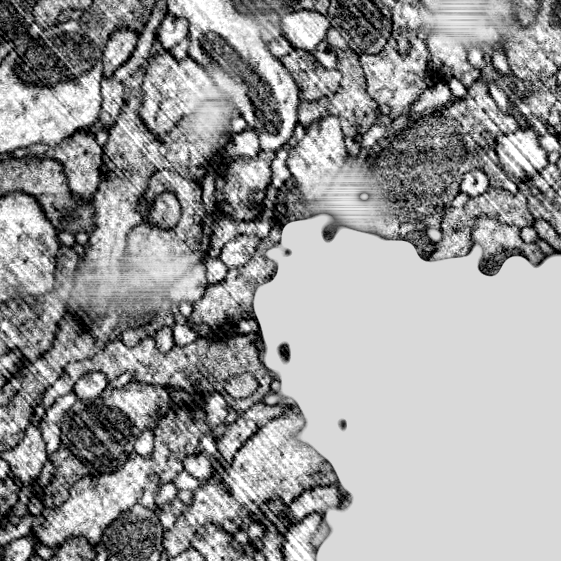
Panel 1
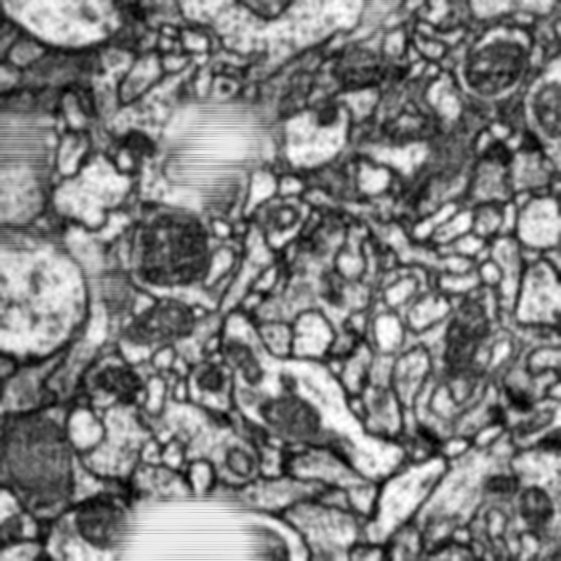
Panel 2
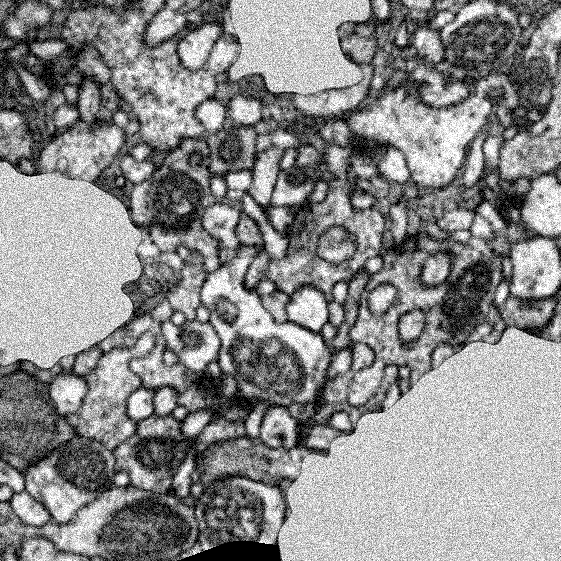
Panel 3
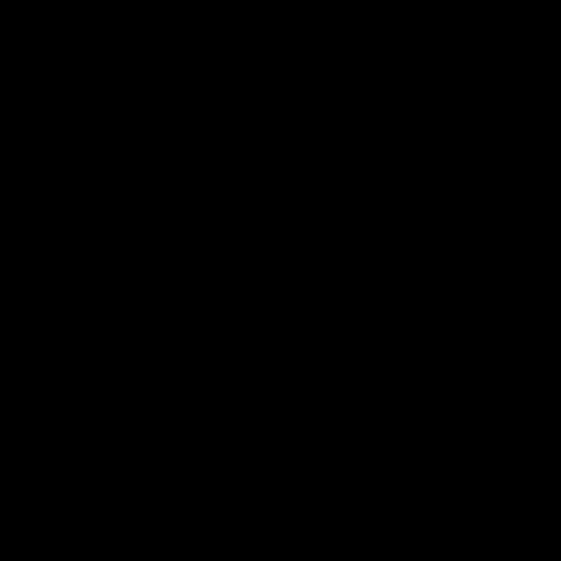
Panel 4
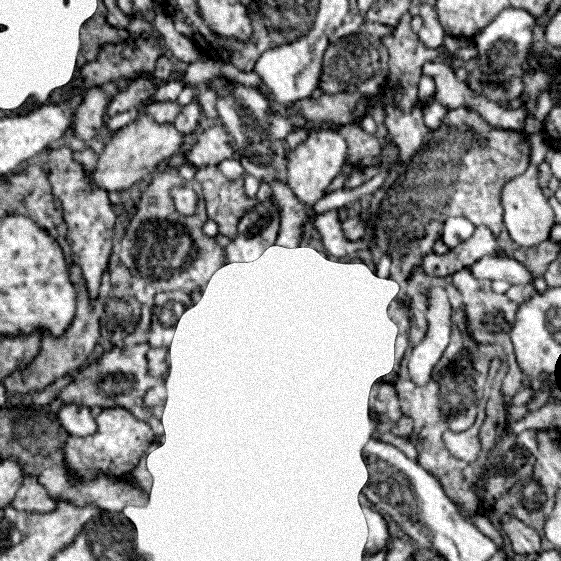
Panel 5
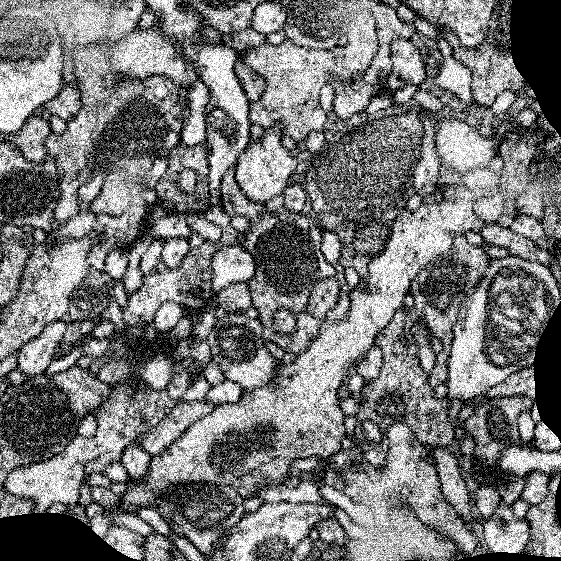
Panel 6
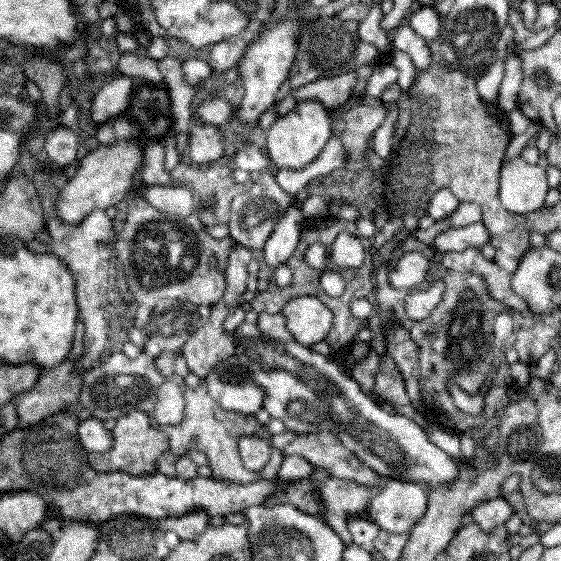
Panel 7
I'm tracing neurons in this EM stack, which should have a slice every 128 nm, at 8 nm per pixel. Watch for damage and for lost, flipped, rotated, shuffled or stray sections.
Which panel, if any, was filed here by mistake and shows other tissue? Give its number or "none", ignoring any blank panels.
none

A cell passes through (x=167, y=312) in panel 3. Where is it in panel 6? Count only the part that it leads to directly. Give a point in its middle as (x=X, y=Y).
(x=105, y=329)

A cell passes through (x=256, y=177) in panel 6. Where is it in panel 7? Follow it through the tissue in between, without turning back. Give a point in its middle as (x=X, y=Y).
(x=297, y=139)

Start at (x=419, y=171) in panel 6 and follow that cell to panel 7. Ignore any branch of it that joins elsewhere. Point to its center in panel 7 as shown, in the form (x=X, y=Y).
(x=442, y=205)

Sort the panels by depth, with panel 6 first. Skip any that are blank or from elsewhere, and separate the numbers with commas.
6, 1, 5, 7, 2, 3

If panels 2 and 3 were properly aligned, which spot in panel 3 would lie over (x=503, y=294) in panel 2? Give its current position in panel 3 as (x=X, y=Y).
(x=499, y=273)

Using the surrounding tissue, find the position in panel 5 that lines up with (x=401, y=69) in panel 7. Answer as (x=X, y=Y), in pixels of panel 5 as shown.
(x=424, y=91)

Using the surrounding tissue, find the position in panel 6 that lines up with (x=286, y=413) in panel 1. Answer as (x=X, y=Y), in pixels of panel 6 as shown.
(x=225, y=406)

